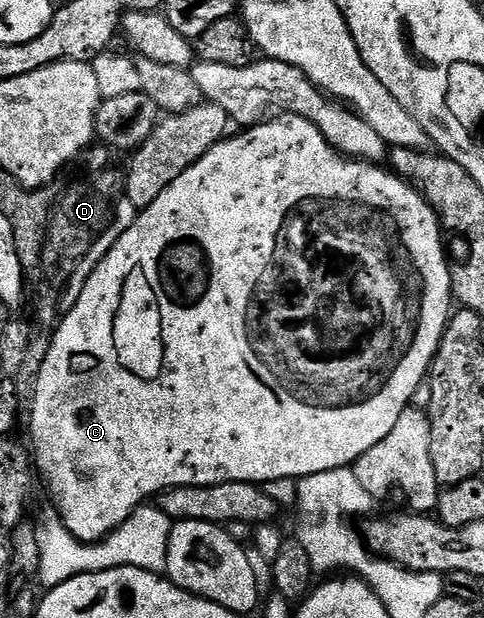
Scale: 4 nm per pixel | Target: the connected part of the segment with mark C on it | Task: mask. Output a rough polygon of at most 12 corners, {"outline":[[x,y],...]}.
{"outline":[[300,115],[215,143],[55,328],[100,543],[351,467],[453,314],[439,214]]}

